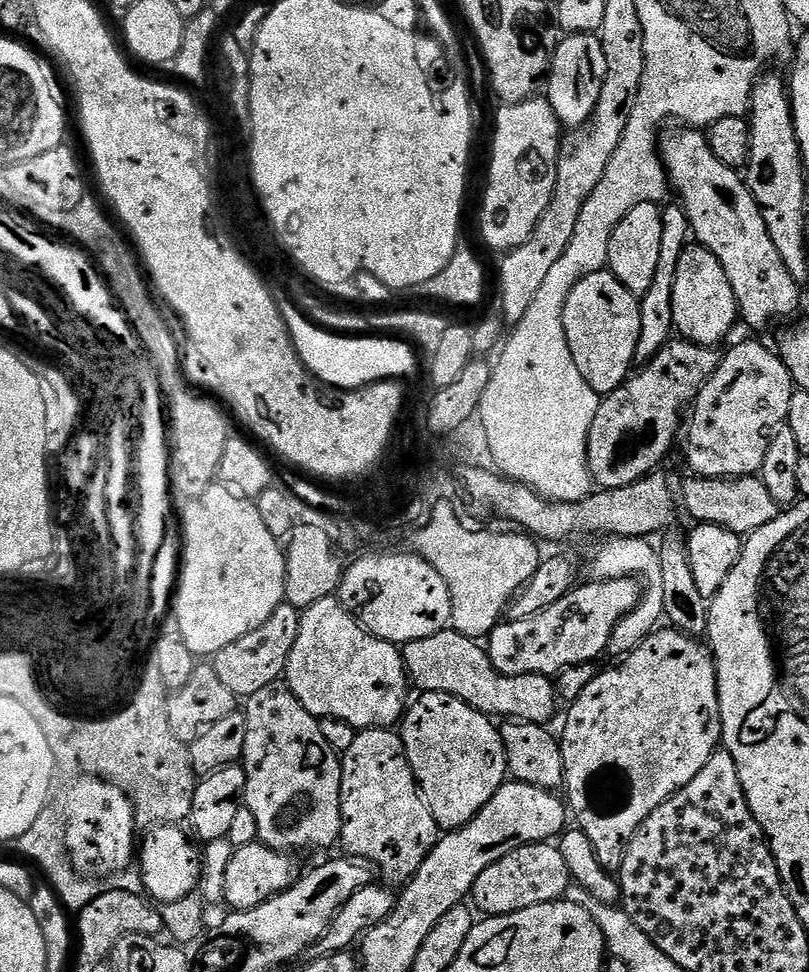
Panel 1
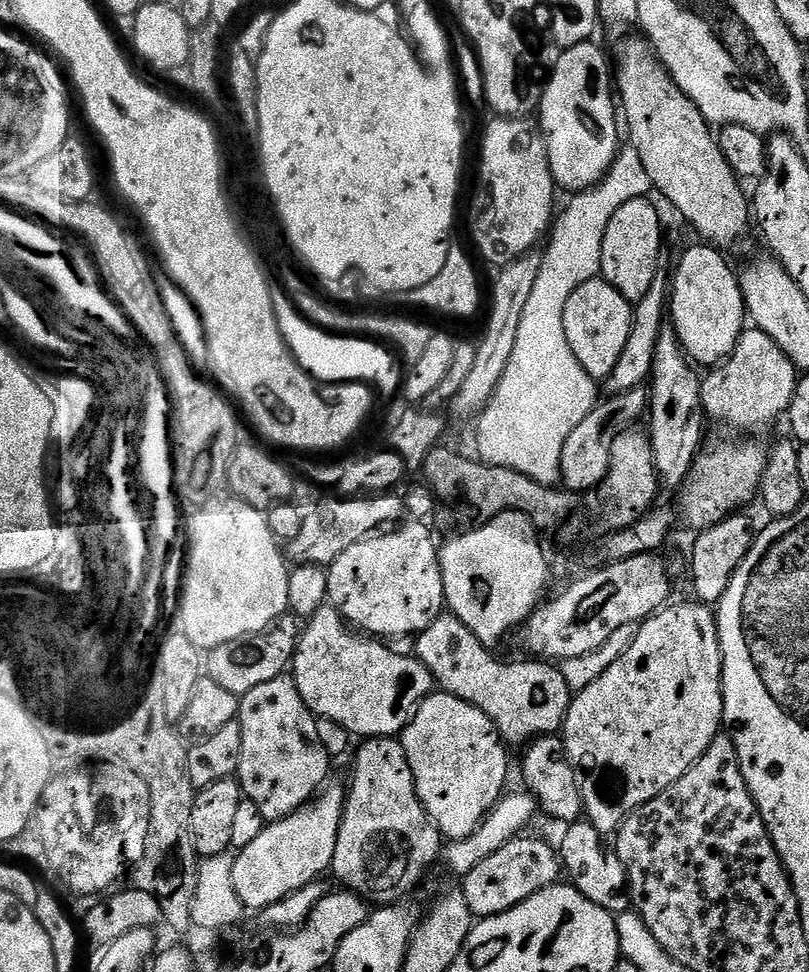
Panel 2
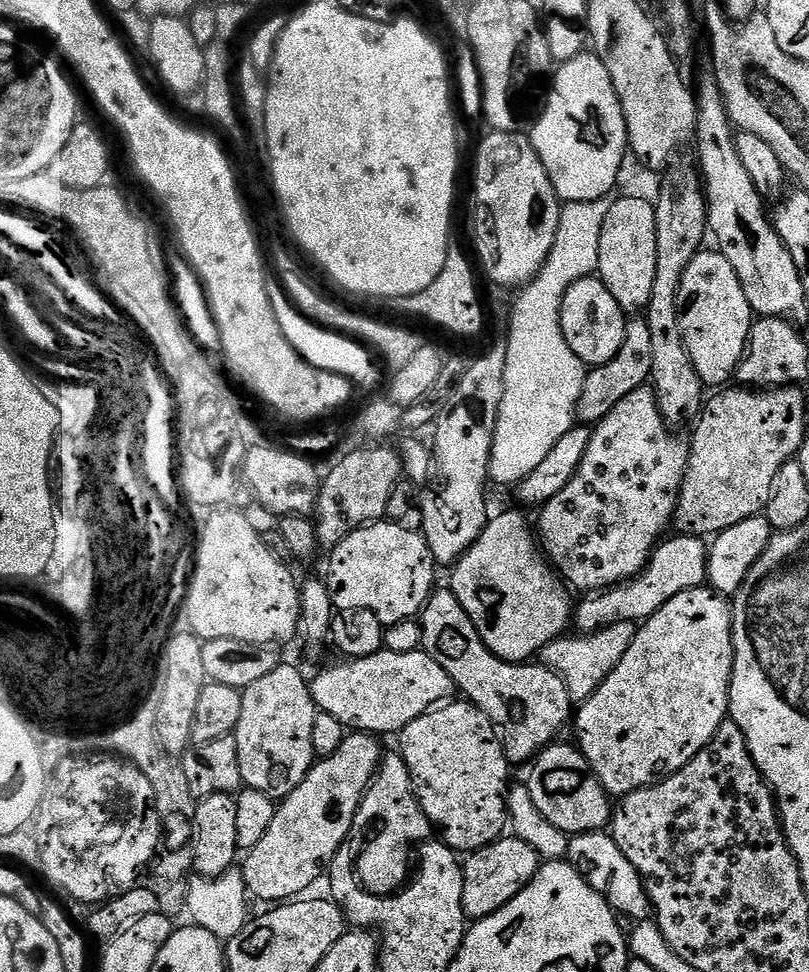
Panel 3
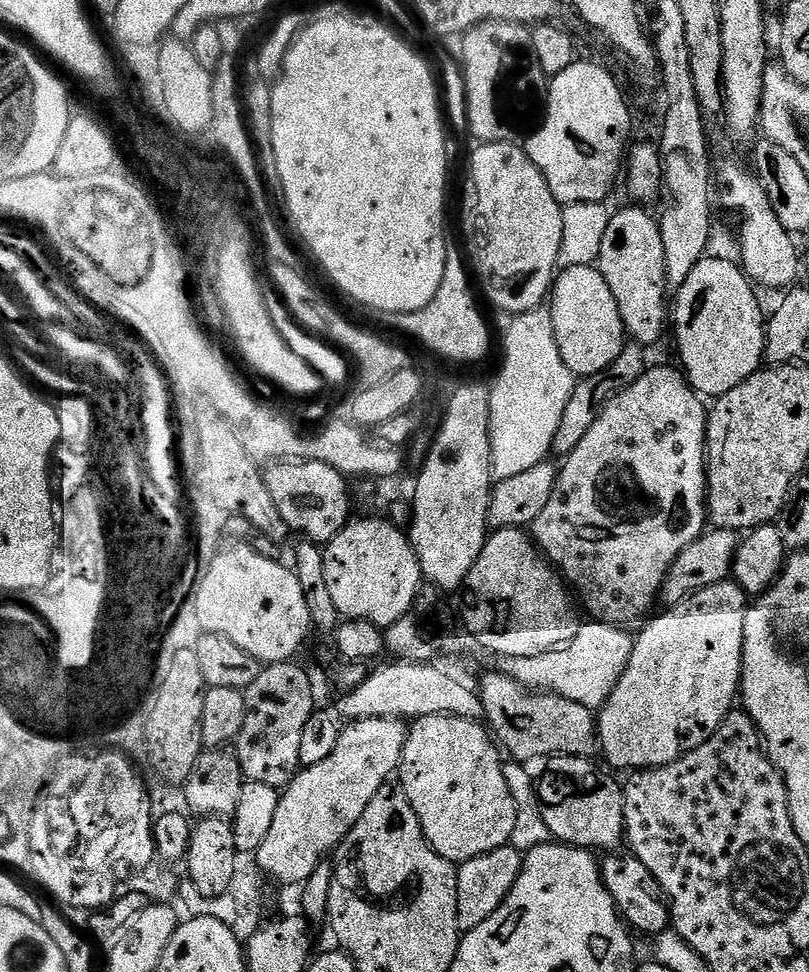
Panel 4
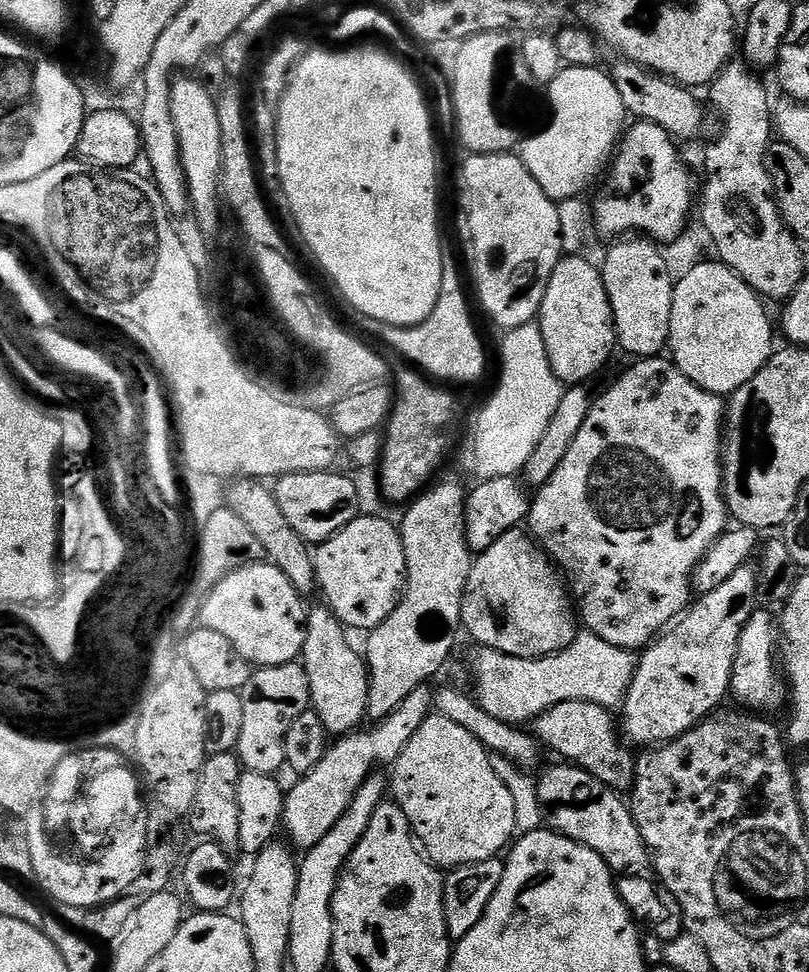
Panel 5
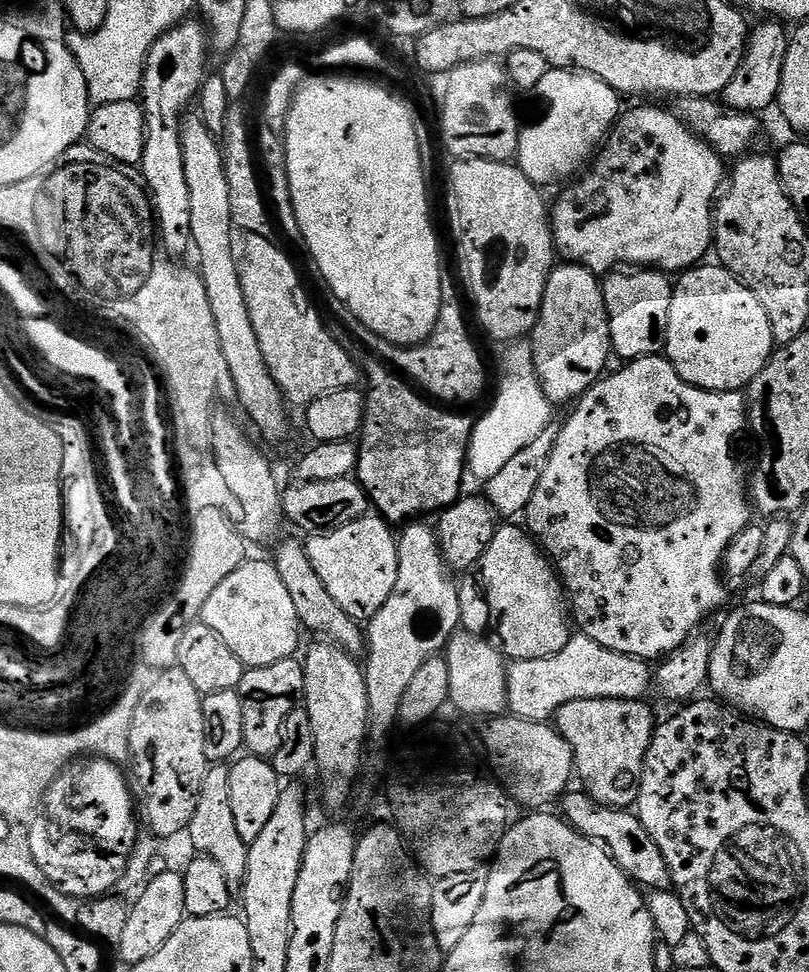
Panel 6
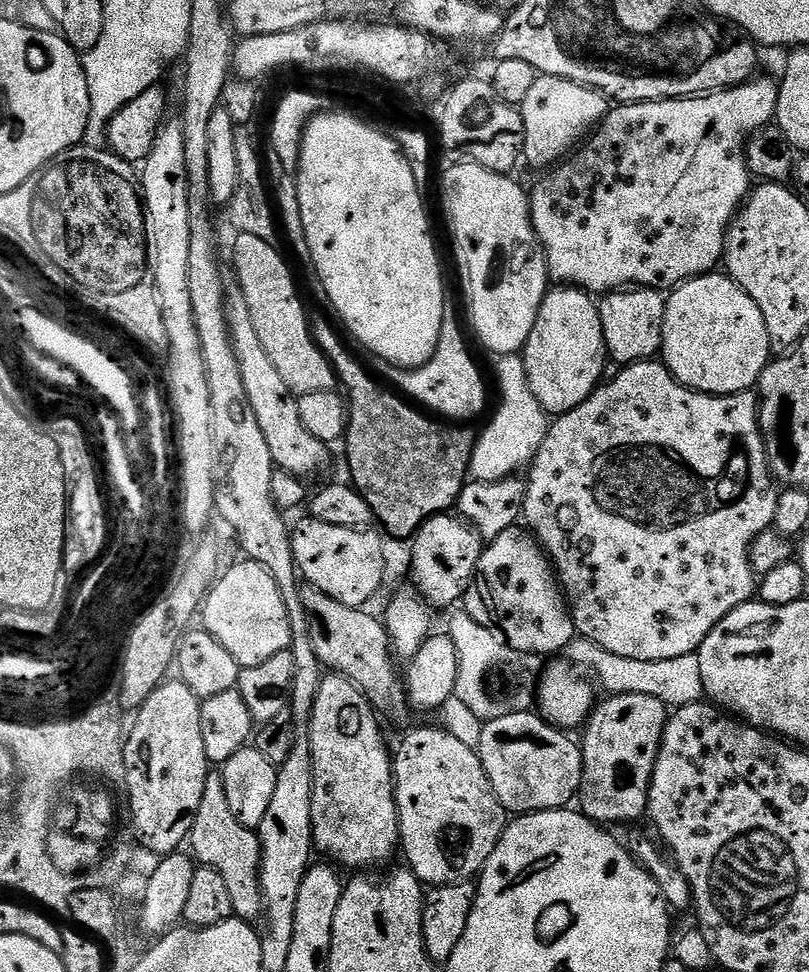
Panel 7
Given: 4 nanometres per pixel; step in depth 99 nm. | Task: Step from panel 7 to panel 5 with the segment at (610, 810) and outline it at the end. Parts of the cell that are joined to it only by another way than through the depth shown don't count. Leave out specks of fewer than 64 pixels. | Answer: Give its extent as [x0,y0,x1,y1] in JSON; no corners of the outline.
[534,702,636,790]

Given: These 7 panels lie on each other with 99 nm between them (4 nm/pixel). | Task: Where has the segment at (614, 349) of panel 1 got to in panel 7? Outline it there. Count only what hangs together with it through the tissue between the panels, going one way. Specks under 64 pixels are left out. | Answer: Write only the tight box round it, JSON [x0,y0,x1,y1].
[522,287,609,417]

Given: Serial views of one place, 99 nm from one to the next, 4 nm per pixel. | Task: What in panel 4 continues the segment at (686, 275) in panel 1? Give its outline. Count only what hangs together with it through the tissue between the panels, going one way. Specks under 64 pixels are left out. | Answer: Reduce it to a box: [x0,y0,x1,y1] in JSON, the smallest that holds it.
[675,258,766,398]

